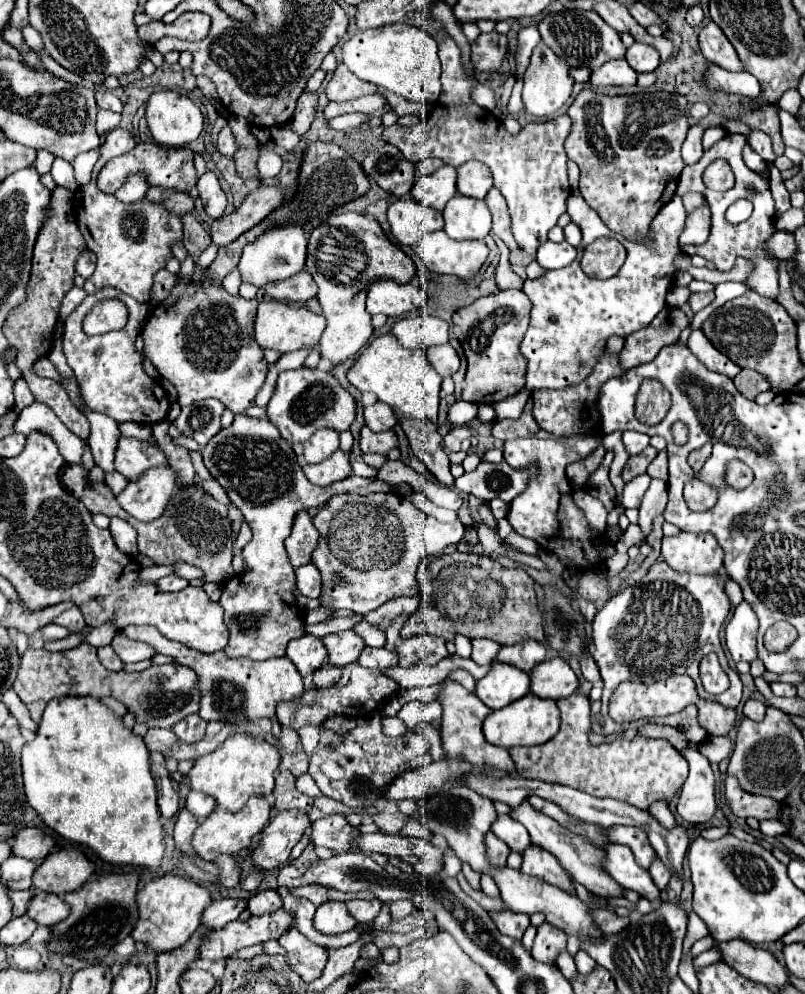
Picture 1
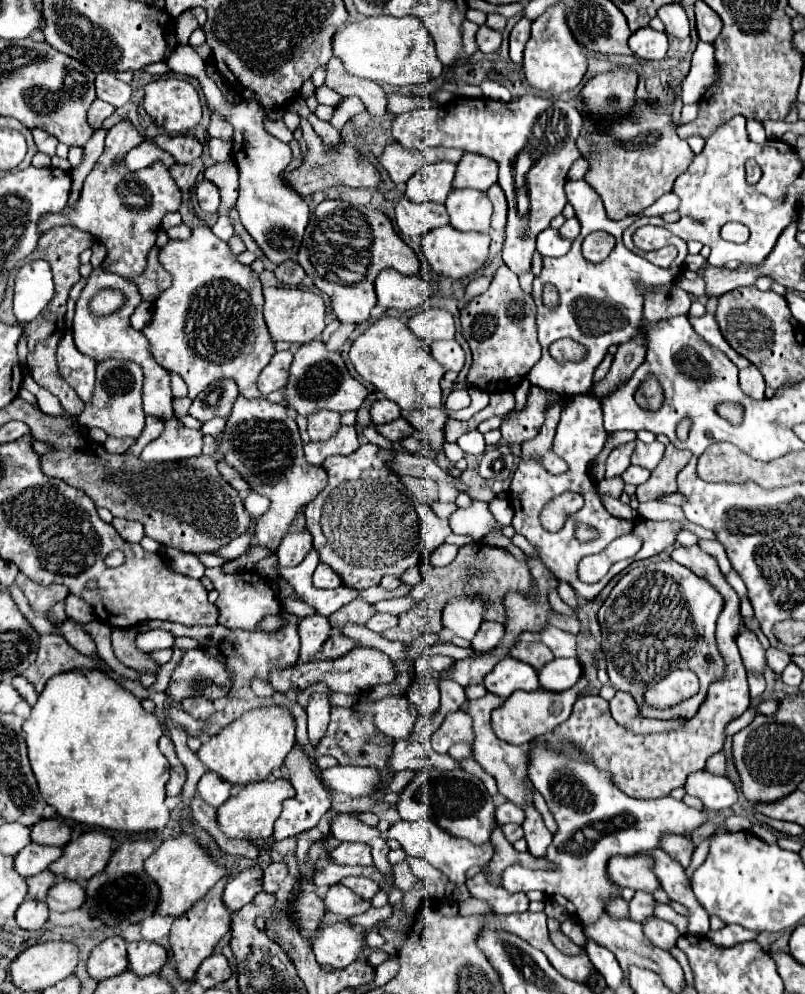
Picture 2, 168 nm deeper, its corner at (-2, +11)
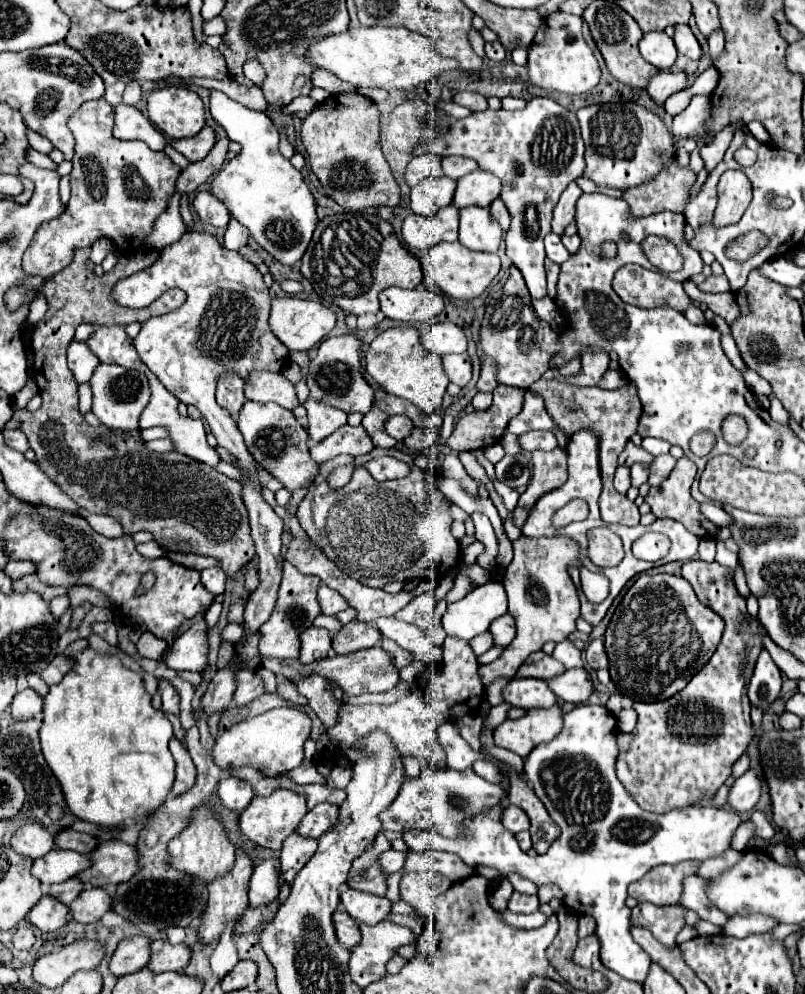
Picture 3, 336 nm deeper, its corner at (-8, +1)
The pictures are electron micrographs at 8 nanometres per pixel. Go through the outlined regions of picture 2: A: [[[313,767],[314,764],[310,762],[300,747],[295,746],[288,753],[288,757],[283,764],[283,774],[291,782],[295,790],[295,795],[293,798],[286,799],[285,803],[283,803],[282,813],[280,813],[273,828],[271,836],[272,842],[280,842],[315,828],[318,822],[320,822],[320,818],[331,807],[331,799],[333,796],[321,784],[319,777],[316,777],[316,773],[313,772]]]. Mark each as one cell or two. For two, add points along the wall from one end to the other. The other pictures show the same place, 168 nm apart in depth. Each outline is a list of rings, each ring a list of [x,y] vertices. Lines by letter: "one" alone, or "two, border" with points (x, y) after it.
A: one

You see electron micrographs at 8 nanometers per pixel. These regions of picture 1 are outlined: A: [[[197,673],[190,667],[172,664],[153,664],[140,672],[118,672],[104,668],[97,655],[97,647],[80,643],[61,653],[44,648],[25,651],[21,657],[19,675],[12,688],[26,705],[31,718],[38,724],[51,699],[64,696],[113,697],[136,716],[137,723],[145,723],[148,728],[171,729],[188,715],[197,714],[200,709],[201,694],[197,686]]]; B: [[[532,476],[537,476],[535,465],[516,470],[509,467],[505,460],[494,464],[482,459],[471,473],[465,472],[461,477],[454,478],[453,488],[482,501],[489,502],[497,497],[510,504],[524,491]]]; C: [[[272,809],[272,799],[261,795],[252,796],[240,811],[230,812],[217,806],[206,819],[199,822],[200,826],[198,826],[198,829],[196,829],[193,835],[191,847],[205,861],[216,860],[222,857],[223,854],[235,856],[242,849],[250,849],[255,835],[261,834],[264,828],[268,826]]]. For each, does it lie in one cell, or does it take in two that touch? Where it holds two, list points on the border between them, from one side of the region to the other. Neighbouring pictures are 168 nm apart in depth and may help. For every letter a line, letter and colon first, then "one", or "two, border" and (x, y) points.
A: one
B: one
C: one

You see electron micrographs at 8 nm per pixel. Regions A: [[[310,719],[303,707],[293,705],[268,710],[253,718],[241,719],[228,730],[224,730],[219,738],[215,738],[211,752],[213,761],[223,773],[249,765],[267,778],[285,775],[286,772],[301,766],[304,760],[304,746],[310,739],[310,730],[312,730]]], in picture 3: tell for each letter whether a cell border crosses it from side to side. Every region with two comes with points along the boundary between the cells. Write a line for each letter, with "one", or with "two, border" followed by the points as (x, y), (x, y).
A: one

